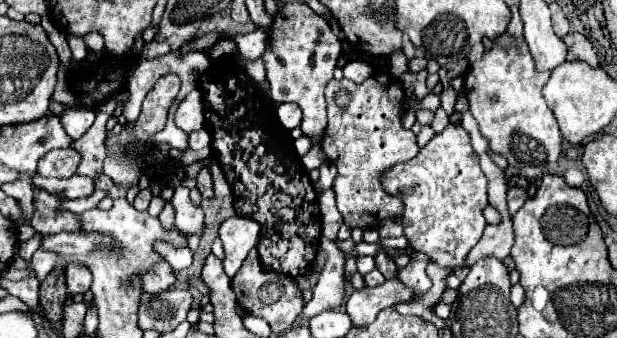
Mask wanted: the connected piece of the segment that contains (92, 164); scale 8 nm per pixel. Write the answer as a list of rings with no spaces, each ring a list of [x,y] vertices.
[[[109,98],[105,106],[97,106],[95,122],[89,128],[89,132],[79,138],[77,142],[71,144],[73,150],[81,154],[81,162],[77,168],[79,176],[89,176],[89,178],[99,178],[103,174],[103,160],[105,160],[105,122],[117,108],[117,98]]]

